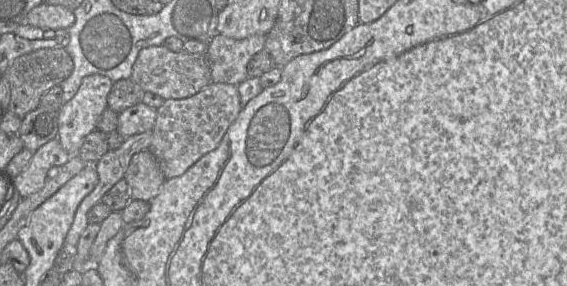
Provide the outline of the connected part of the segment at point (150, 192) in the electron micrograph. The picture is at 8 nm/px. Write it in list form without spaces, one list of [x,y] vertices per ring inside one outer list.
[[[142,150],[131,158],[126,170],[131,200],[151,201],[166,180],[160,166],[149,150]]]

